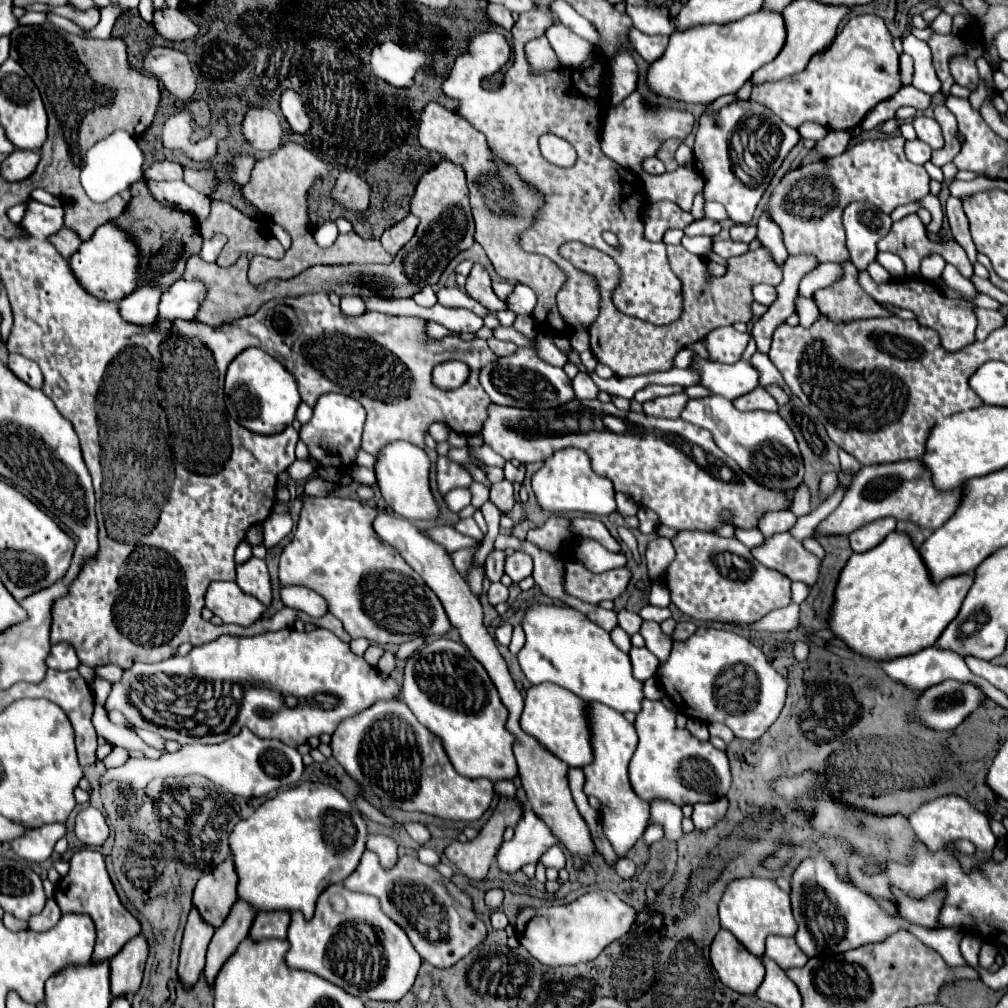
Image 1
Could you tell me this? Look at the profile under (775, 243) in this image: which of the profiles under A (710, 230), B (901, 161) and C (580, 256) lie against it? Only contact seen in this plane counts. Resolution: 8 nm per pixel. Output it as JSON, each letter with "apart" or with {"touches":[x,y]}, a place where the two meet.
{"A":"apart","B":{"touches":[780,231]},"C":{"touches":[771,257]}}

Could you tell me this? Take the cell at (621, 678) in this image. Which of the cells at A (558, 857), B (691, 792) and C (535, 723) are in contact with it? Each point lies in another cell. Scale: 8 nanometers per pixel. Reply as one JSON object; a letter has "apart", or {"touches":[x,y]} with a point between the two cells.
{"A":"apart","B":{"touches":[641,706]},"C":{"touches":[564,688]}}

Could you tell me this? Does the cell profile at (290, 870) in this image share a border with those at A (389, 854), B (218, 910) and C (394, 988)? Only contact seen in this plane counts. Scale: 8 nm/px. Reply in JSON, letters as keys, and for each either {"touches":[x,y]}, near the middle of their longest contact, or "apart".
{"A":{"touches":[366,840]},"B":{"touches":[237,875]},"C":{"touches":[315,902]}}

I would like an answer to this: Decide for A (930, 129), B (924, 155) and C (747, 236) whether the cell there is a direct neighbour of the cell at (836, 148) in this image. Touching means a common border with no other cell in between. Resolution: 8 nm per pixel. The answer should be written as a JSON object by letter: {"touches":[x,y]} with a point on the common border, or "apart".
{"A":"apart","B":"apart","C":"apart"}

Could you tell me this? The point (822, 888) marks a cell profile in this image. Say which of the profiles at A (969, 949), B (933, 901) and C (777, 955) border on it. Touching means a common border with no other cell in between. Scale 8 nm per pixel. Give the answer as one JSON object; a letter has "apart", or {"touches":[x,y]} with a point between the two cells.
{"A":{"touches":[961,951]},"B":{"touches":[915,922]},"C":{"touches":[800,947]}}

